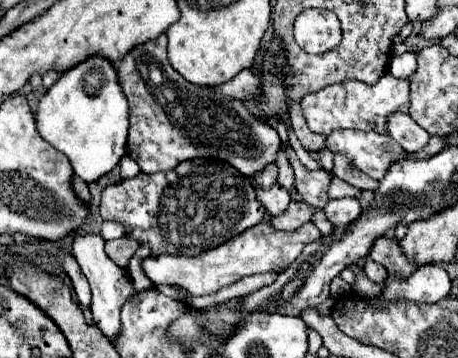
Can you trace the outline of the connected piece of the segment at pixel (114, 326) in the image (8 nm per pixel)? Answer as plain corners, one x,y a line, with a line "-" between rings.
84,233
84,235
78,235
74,237
74,243
72,243
72,253
82,269
82,273
86,275
90,287
92,287
92,305
90,305
90,311
92,311
92,317
94,317
94,323
102,329
102,333
112,341
118,331
120,331
120,309
122,305
136,295
136,289
132,285
132,279
126,275
126,269
118,267
104,251
104,239
98,237
96,233

